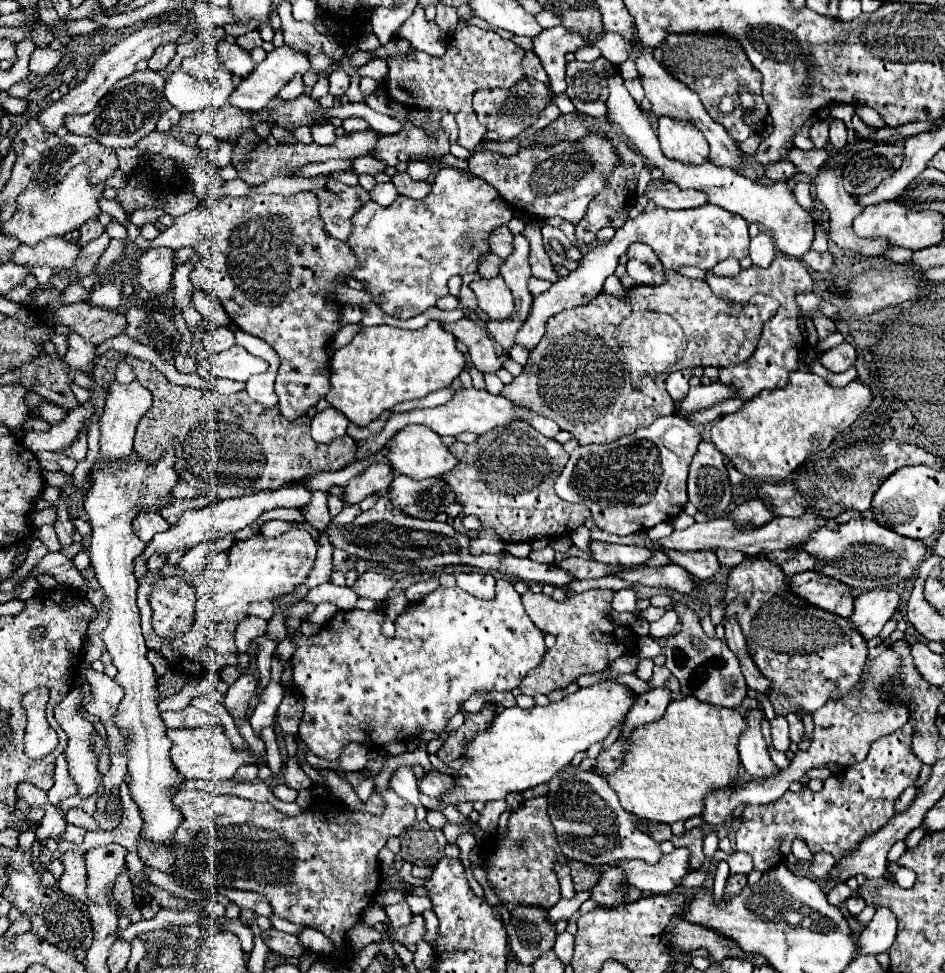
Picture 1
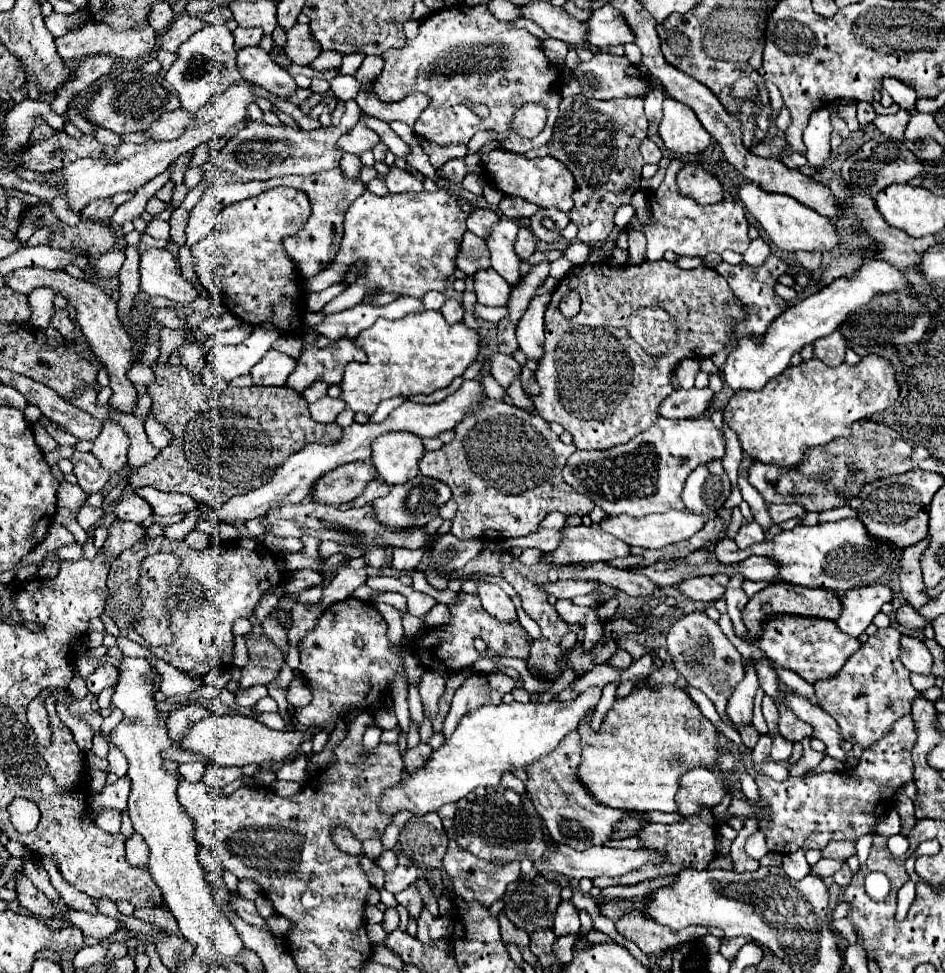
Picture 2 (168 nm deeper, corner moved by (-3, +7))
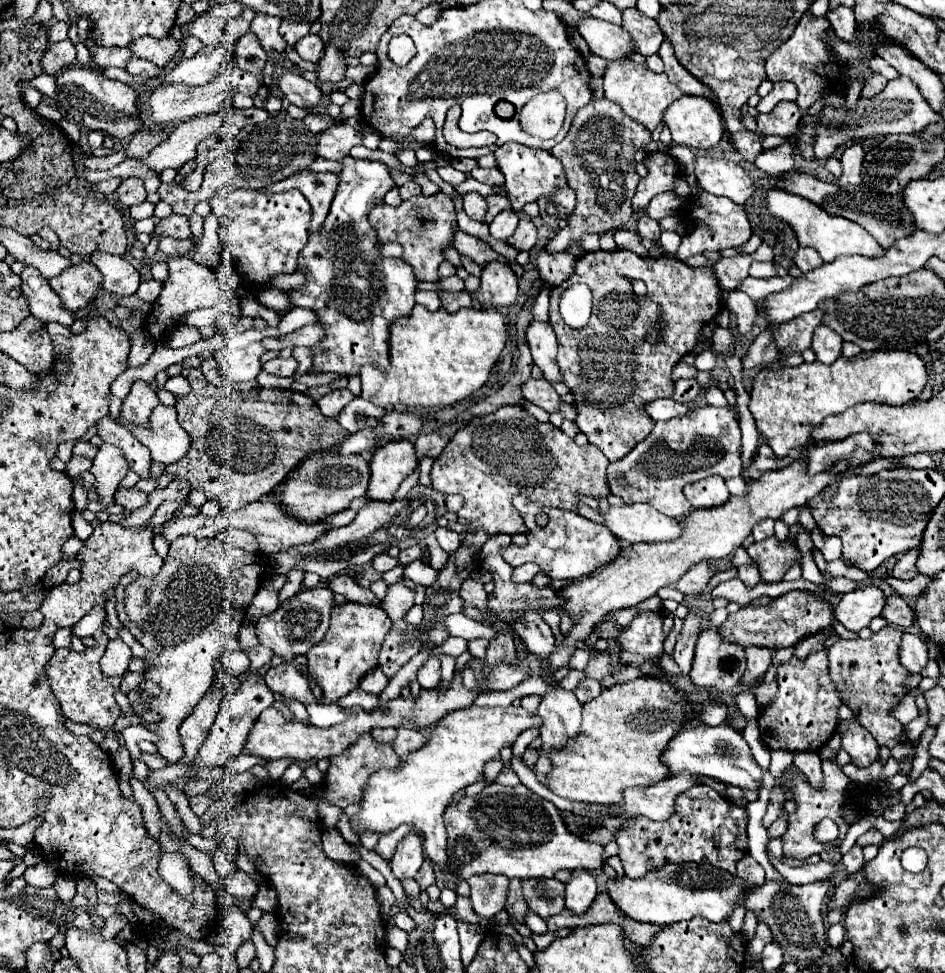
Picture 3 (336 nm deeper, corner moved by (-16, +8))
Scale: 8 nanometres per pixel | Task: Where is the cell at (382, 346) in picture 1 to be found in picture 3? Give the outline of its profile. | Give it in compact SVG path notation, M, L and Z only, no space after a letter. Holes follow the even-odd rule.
M414 306L410 316L392 322L390 368L362 368L362 398L382 408L396 404L424 408L450 406L488 382L504 344L506 324L498 310L462 308L450 314L446 310L428 312L424 306Z

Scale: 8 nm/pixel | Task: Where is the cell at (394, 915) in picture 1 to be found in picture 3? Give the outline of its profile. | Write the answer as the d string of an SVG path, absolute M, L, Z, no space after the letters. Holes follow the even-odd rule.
M410 834L398 844L398 848L392 856L390 868L398 880L416 878L416 872L420 870L422 862L424 862L422 838L420 838L420 834Z

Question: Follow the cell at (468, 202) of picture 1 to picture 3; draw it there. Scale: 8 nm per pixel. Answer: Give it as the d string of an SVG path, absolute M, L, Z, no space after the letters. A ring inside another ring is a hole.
M438 192L434 196L420 194L420 196L412 198L412 200L404 200L400 206L388 206L386 202L380 202L370 212L370 224L372 224L374 232L376 232L378 244L398 242L404 248L402 260L412 266L412 272L414 272L418 282L438 282L440 280L438 268L440 268L442 262L446 262L444 250L454 246L452 240L454 240L454 232L456 232L456 208L454 208L454 202L452 202L452 198L448 194L444 194L444 192Z

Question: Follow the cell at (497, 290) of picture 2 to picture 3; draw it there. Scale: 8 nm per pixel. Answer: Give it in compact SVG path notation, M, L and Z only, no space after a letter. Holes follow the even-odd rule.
M500 262L488 264L482 268L480 290L474 296L484 308L512 306L518 296L518 278L510 266L504 266Z

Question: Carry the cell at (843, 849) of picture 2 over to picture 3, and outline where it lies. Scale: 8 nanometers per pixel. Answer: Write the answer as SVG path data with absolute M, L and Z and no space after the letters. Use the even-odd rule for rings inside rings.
M872 828L872 830L868 830L866 834L862 834L862 836L856 840L856 846L860 846L860 848L864 848L864 846L868 846L868 844L876 844L876 846L880 846L882 840L884 840L882 832L876 830L876 828Z

